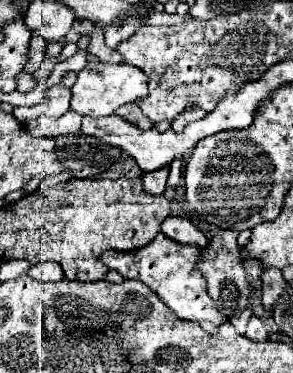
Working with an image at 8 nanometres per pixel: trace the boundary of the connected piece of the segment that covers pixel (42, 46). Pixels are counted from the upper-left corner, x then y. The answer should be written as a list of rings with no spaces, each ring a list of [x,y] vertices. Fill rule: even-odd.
[[[34,33],[32,43],[30,43],[30,59],[28,59],[28,65],[24,67],[24,71],[36,73],[44,61],[44,55],[46,55],[46,41]]]

